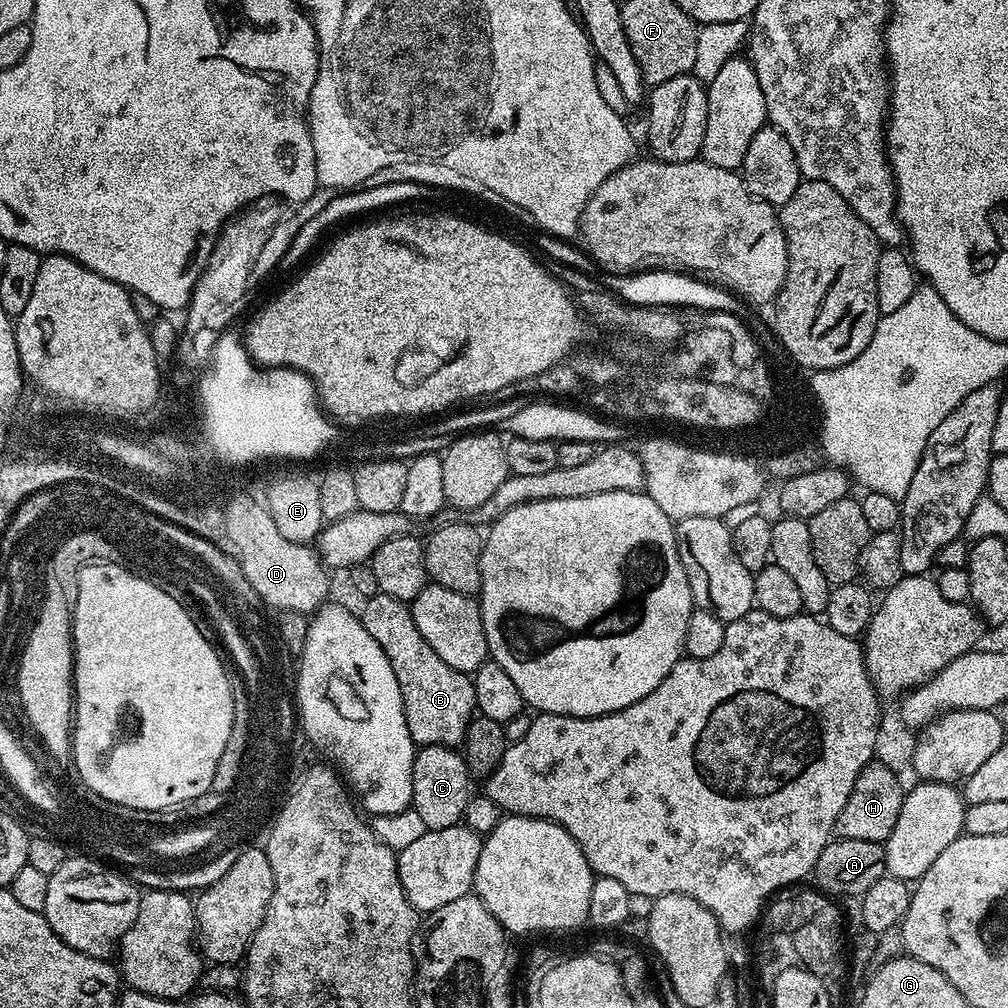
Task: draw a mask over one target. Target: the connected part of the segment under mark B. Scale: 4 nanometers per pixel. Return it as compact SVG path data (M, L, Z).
M381 594L367 597L363 604L364 609L358 612L359 618L370 638L378 642L393 666L398 686L401 687L406 726L414 744L463 745L468 726L477 711L472 676L454 670L454 666L446 666L446 662L434 654L426 638L422 638L412 617L412 609L405 601Z

